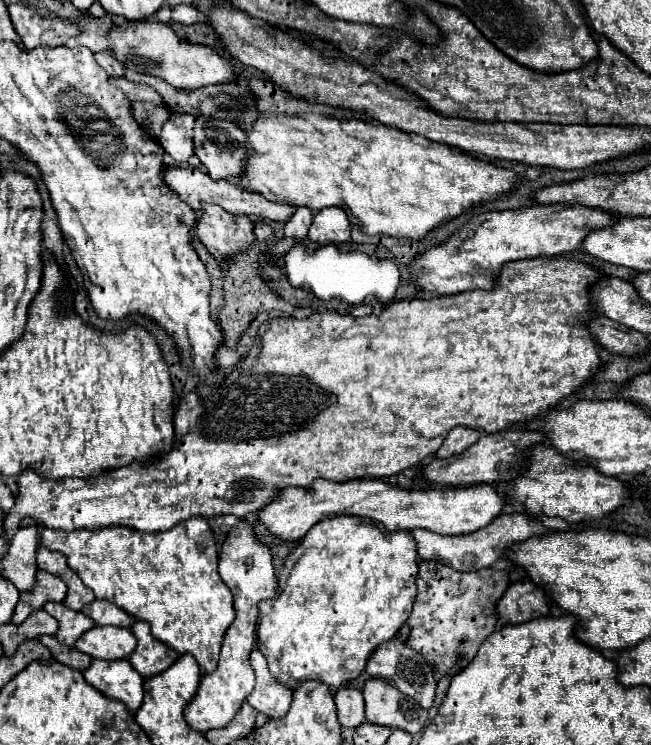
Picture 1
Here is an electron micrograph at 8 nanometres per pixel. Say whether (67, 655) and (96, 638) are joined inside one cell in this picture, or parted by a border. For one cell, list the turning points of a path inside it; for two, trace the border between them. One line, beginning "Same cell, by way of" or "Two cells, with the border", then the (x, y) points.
Two cells, with the border (75, 646), (80, 652), (88, 654), (88, 656), (91, 656), (93, 659)

